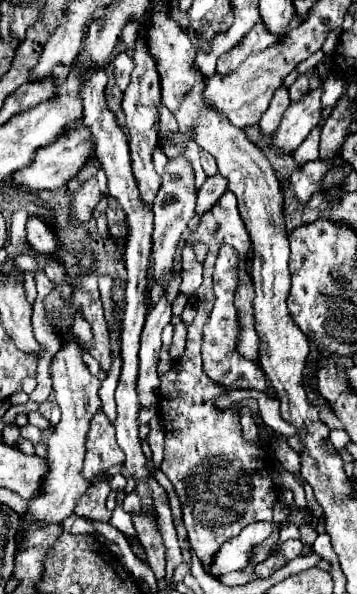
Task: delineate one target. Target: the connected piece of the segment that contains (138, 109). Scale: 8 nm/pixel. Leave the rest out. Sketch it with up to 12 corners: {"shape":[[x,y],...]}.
{"shape":[[139,36],[123,96],[129,150],[153,204],[161,88],[157,64]]}

